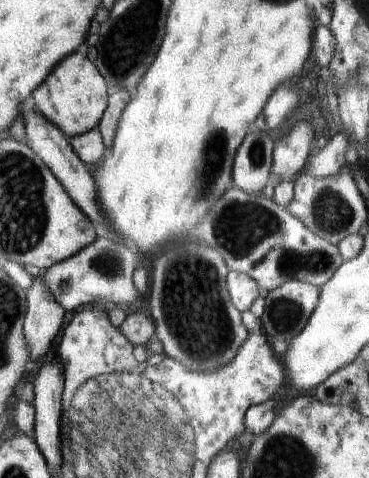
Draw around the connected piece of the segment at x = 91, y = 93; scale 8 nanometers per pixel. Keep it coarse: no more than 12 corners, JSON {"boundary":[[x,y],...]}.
{"boundary":[[83,51],[32,92],[67,138],[98,126],[105,79]]}

